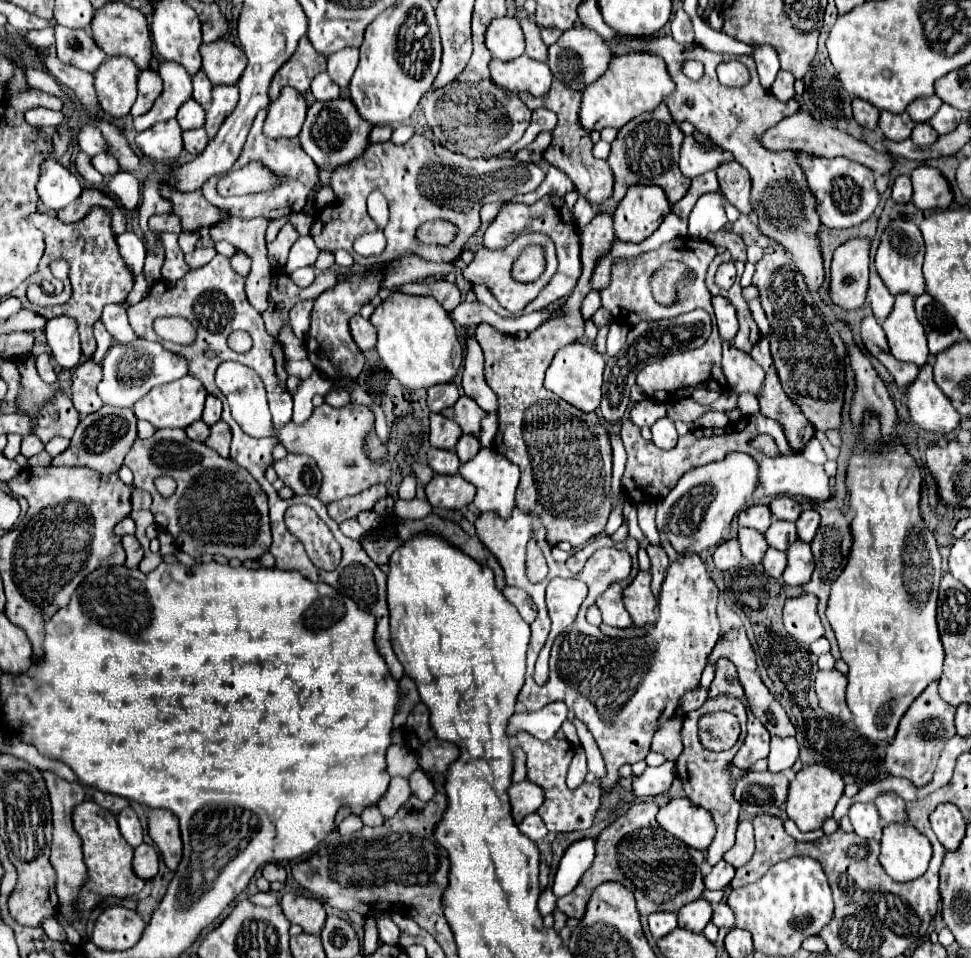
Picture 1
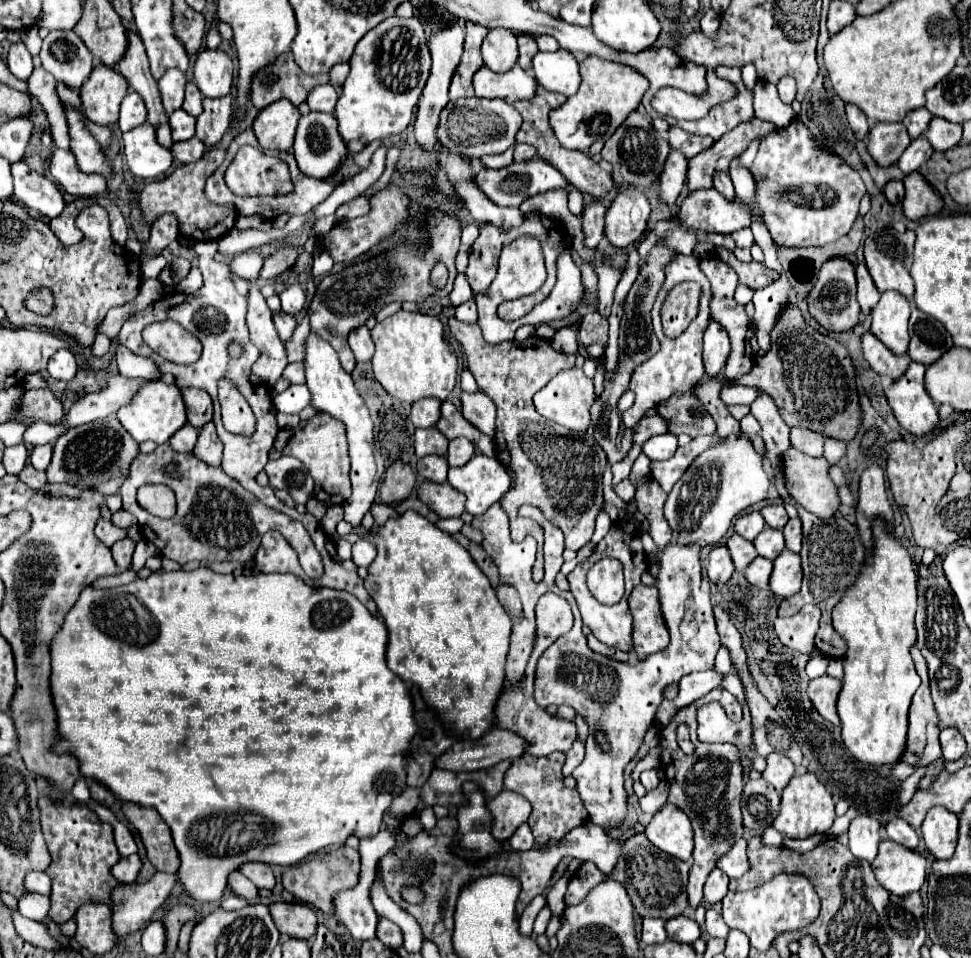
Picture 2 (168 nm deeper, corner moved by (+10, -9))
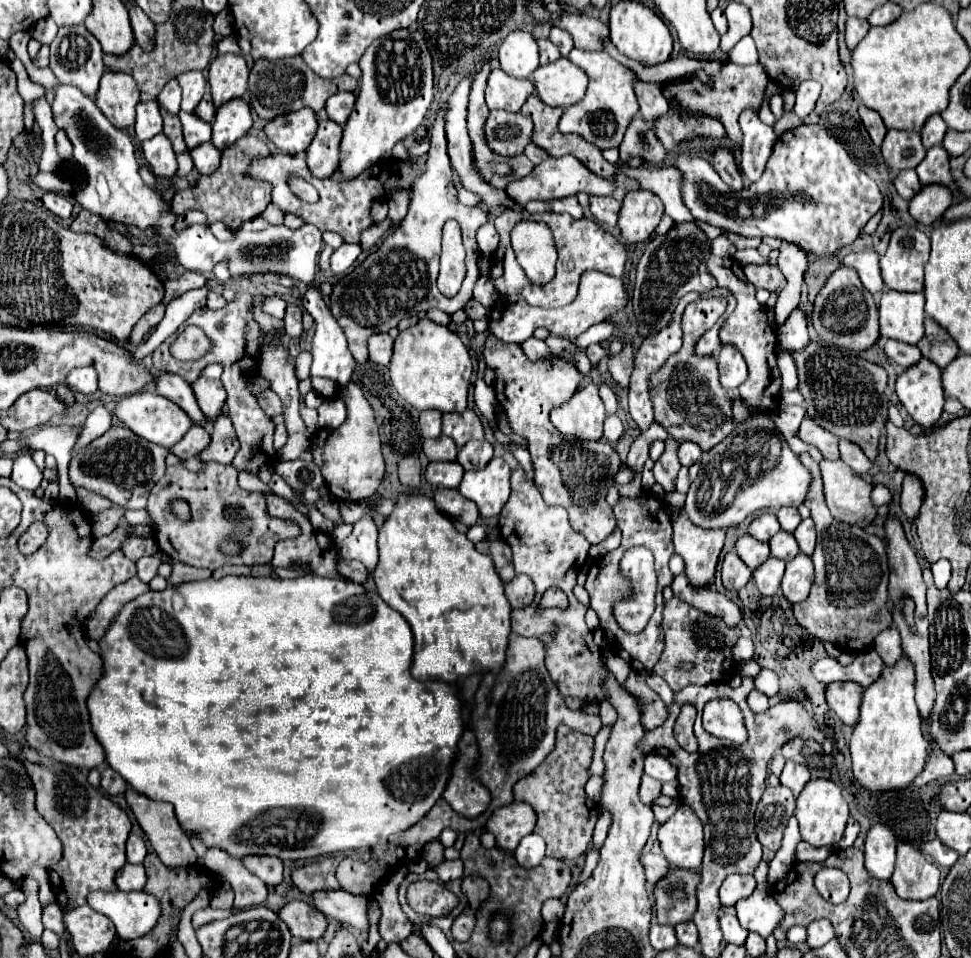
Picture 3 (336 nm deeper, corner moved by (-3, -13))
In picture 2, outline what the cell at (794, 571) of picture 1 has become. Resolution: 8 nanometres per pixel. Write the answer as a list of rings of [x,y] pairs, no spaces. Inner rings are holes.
[[[785,549],[777,559],[775,559],[775,567],[773,567],[773,573],[771,573],[771,581],[769,581],[769,587],[771,591],[785,599],[785,597],[791,597],[799,591],[801,587],[801,559],[797,553]]]

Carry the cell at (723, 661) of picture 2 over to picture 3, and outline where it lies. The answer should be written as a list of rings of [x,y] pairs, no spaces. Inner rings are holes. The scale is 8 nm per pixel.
[[[748,635],[740,637],[734,647],[736,647],[736,649],[734,649],[734,651],[736,651],[734,657],[736,657],[738,661],[746,661],[746,659],[752,659],[752,657],[754,657],[754,643],[752,643],[752,639],[750,639]]]

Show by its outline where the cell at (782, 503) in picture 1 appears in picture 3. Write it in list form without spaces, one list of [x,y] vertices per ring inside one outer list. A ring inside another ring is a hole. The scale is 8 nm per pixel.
[[[782,507],[778,513],[776,513],[776,517],[778,517],[778,521],[780,521],[780,527],[784,529],[784,531],[794,531],[798,525],[800,525],[800,513],[798,513],[798,509],[794,509],[794,507]],[[786,525],[794,525],[794,527],[786,527]]]

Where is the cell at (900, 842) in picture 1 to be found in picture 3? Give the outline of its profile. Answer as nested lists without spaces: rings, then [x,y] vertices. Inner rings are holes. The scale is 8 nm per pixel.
[[[900,843],[892,885],[902,899],[922,901],[934,897],[940,887],[940,869],[930,863],[914,845]]]

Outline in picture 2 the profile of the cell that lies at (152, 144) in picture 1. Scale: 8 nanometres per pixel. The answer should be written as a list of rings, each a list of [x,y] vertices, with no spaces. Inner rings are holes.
[[[143,123],[127,133],[123,133],[125,159],[129,171],[141,179],[153,179],[165,175],[171,169],[173,153],[165,149],[149,123]]]

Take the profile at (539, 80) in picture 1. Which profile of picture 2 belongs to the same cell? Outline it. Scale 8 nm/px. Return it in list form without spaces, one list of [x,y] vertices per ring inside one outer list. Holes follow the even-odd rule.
[[[515,65],[511,71],[503,75],[493,73],[487,67],[481,67],[473,77],[473,87],[477,97],[489,97],[489,99],[499,97],[509,105],[513,105],[515,101],[525,101],[535,95],[537,79],[525,73],[519,65]]]

